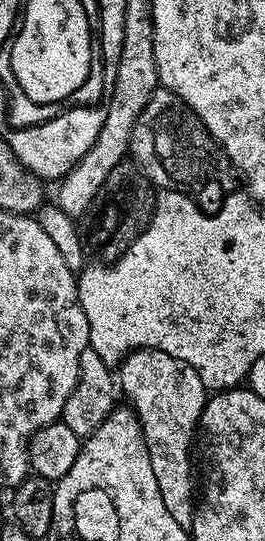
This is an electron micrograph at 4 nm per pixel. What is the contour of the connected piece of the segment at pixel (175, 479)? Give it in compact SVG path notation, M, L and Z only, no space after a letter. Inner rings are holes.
M140 349L130 353L118 366L118 385L129 397L131 408L140 419L144 428L144 438L150 451L150 463L154 467L154 477L158 479L158 487L162 491L162 499L171 510L176 505L193 504L192 501L192 436L197 436L200 417L204 414L206 388L194 367L172 358L168 354L154 349Z

